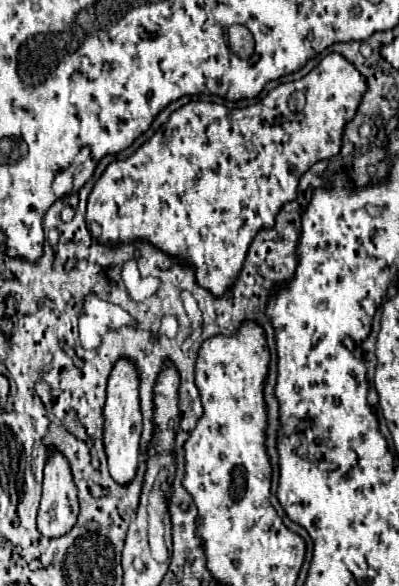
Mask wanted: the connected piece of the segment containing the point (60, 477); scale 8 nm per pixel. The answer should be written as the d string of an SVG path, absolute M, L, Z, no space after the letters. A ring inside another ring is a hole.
M50 448L50 458L44 466L44 482L42 482L42 500L38 510L38 530L48 538L64 536L78 518L78 488L74 486L74 476L70 474L70 462L58 448Z

